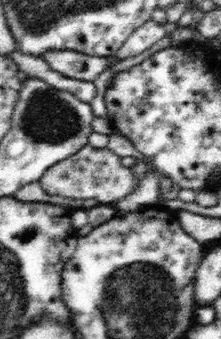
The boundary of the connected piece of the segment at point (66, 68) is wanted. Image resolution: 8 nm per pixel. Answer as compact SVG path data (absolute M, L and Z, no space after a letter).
M48 50L42 58L62 76L84 82L94 82L111 60L111 57L90 56L73 50Z

